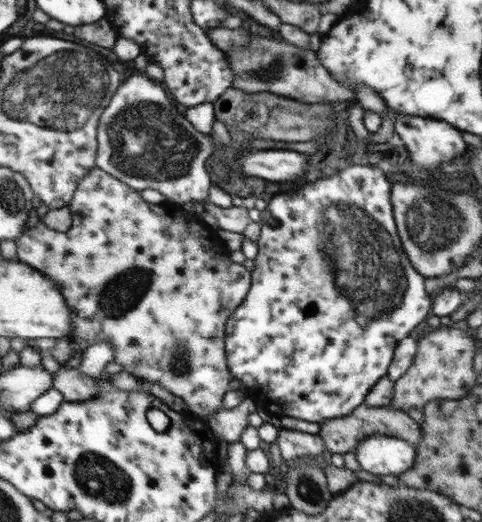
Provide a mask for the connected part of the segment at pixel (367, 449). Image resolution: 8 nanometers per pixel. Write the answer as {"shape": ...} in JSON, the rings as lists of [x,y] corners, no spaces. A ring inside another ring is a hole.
{"shape":[[[371,435],[355,451],[363,471],[375,475],[398,475],[416,463],[416,446],[395,436]]]}

